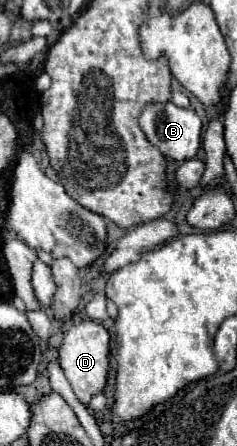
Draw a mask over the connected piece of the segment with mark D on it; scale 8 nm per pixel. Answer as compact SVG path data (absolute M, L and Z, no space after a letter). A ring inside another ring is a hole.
M82 320L74 324L66 334L64 342L58 350L60 354L60 366L68 378L68 382L74 388L74 394L82 404L88 406L90 398L98 392L104 390L106 386L106 376L108 376L108 364L110 364L110 334L108 330L92 320Z

